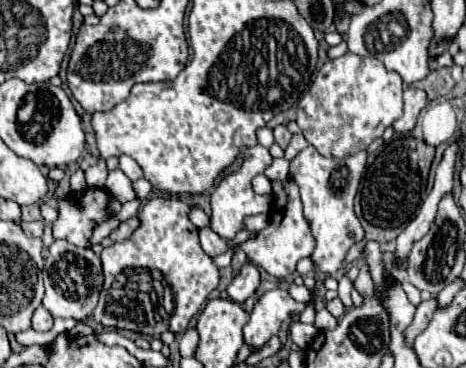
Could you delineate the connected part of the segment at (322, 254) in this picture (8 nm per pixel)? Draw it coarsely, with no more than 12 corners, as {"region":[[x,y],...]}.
{"region":[[312,145],[290,163],[316,239],[312,263],[336,273],[364,239],[354,197],[366,151]]}

